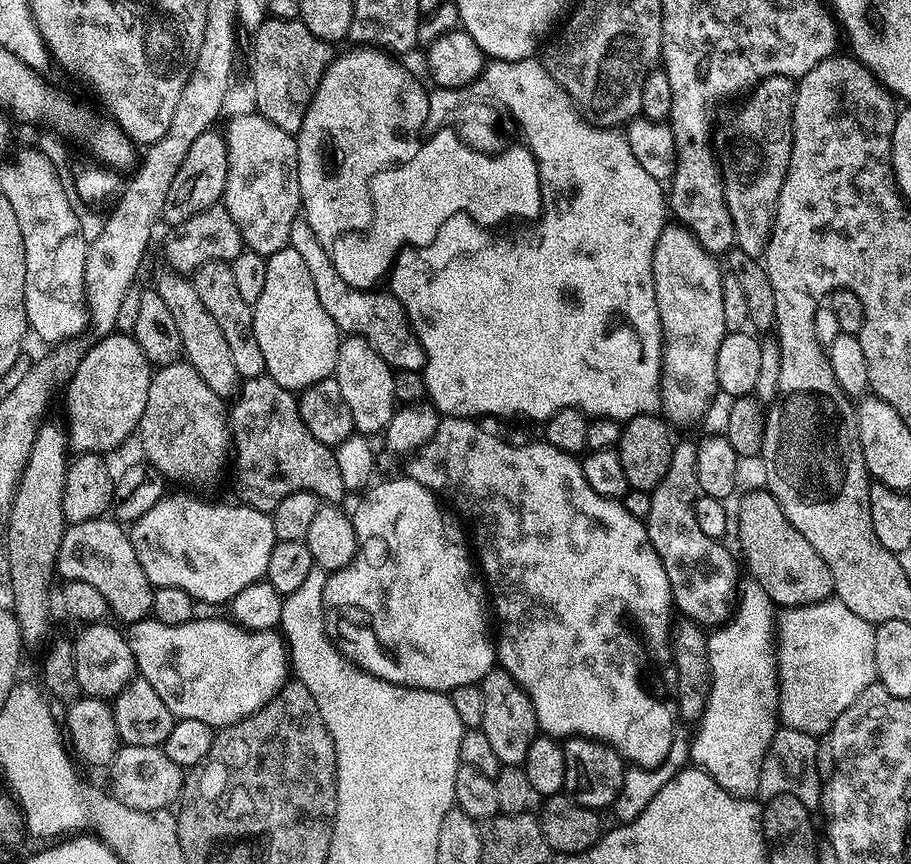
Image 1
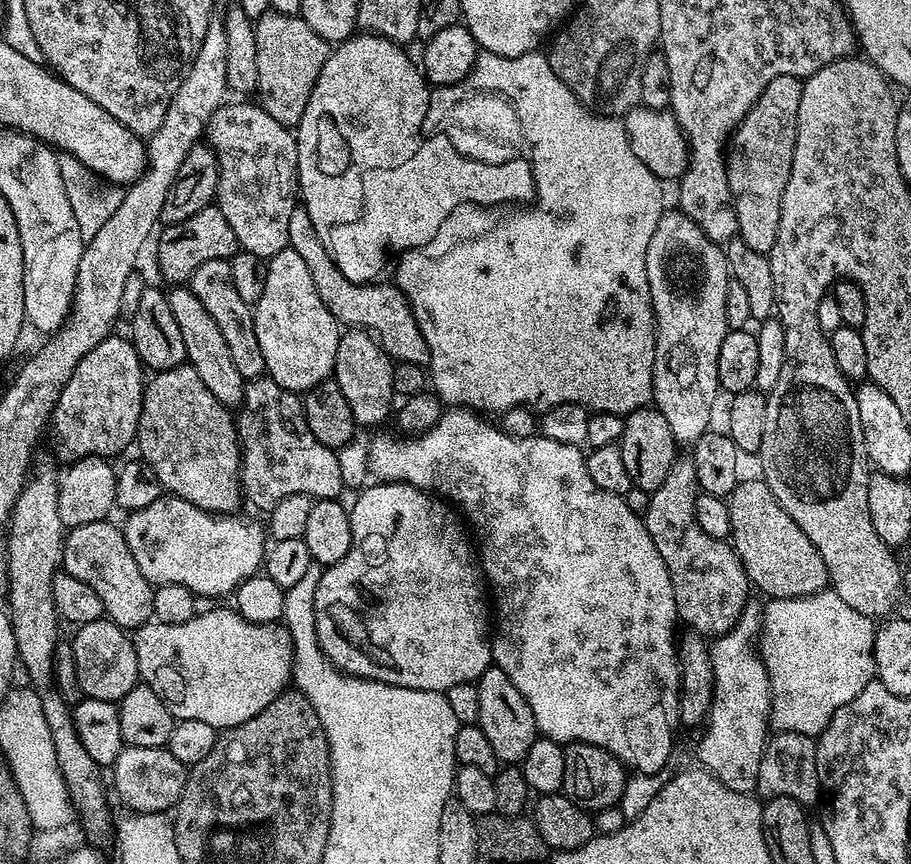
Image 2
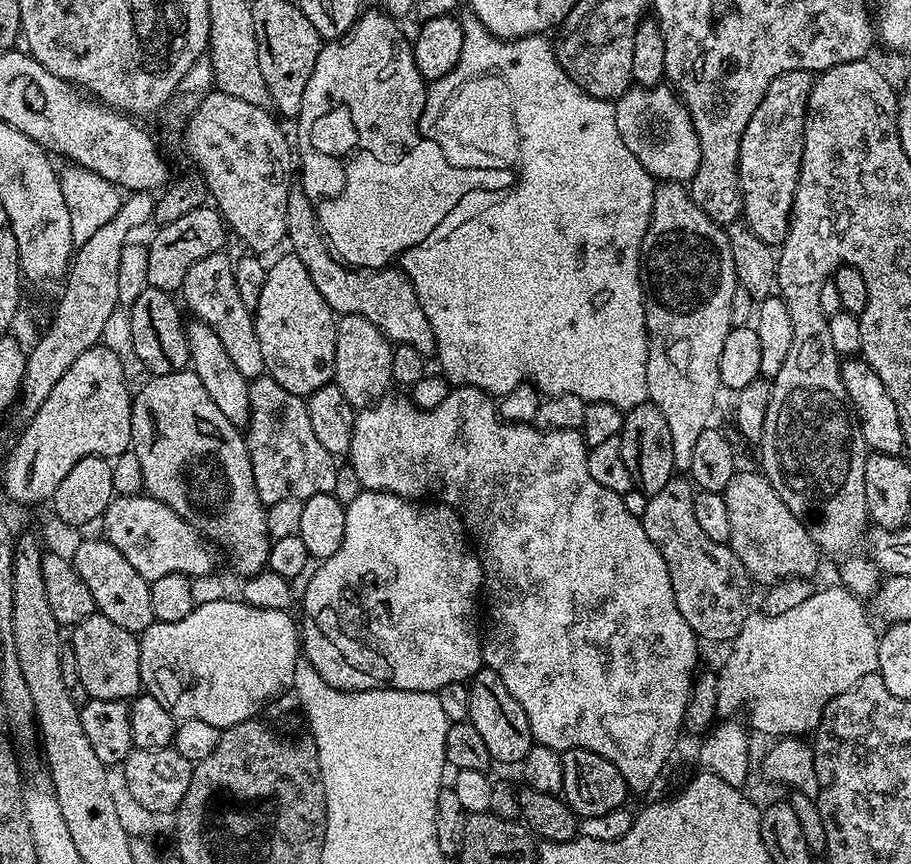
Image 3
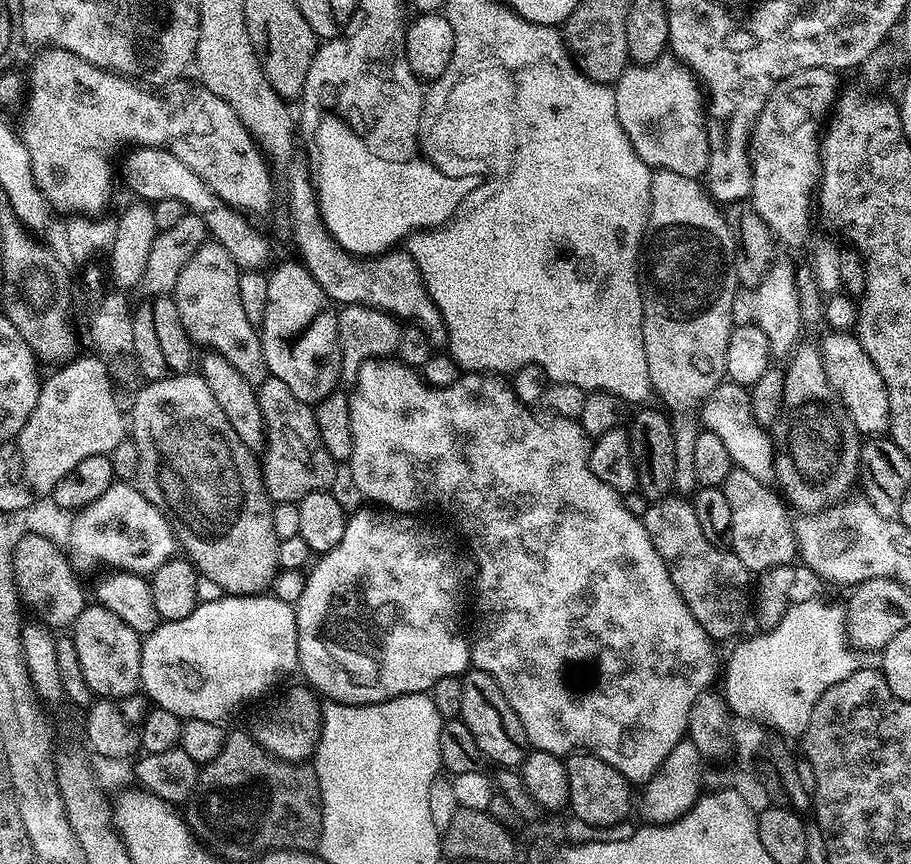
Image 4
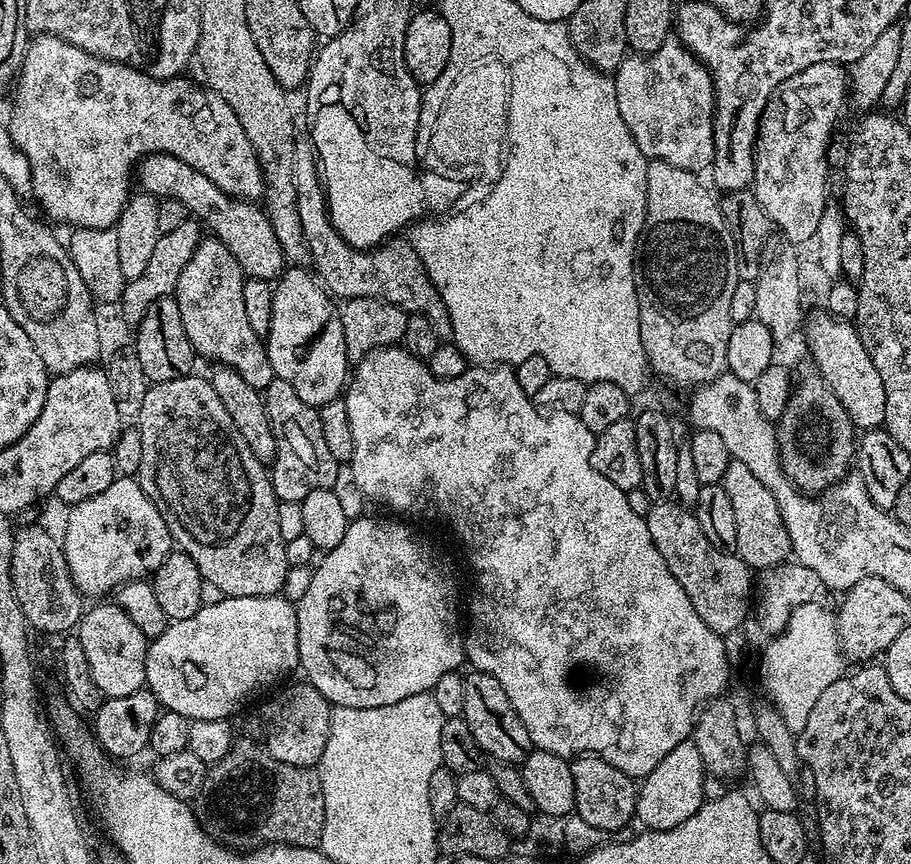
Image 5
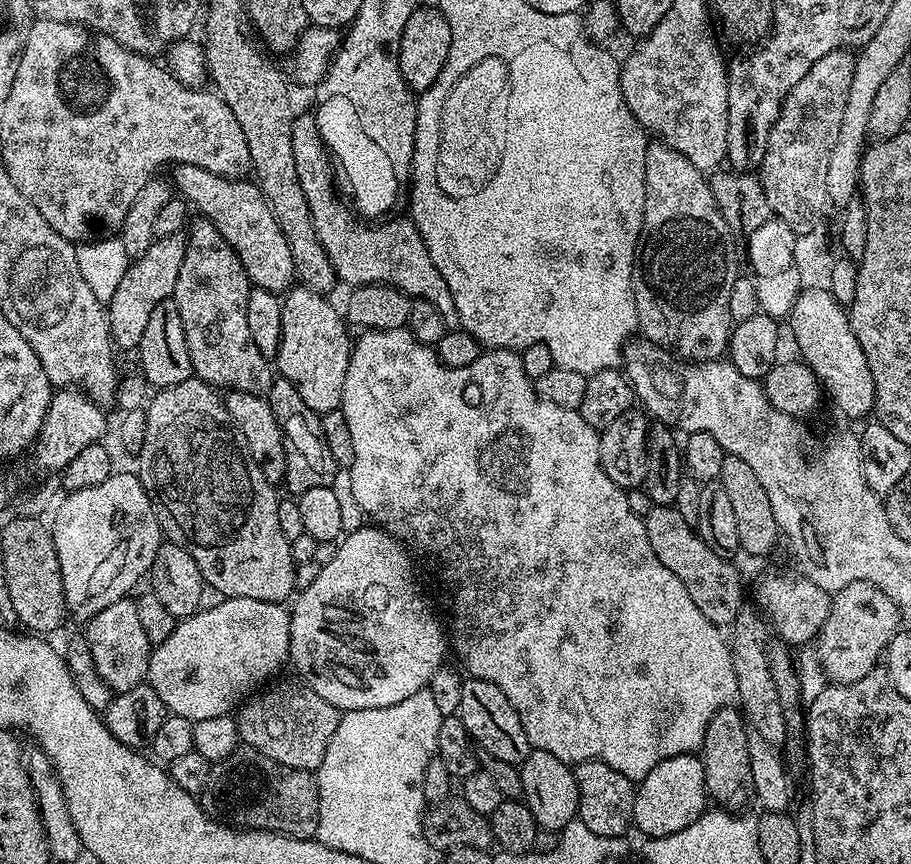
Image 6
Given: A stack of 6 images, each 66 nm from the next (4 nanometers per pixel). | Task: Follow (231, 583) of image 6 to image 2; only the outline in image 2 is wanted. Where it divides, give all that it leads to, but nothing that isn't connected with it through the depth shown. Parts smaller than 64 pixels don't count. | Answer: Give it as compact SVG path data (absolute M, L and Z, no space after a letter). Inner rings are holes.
M187 362L179 364L176 368L171 368L165 372L155 373L144 385L144 400L141 403L141 417L138 418L137 432L134 441L135 447L140 447L139 455L145 464L151 468L153 474L158 478L161 489L165 493L182 498L194 506L198 506L203 512L215 512L217 514L232 514L237 511L236 508L242 504L242 489L240 487L240 442L236 434L236 422L233 413L224 407L210 390L206 390L206 385L202 383L202 378L194 374L194 370Z

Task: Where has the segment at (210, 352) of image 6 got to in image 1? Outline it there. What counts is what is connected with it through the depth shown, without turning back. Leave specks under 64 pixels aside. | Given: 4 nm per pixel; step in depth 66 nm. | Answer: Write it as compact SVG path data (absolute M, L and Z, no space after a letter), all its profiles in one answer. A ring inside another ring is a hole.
M211 260L198 266L195 272L191 273L190 279L194 290L198 290L198 298L202 298L206 310L210 310L210 315L218 321L218 327L230 345L232 360L241 378L249 380L265 375L266 358L262 358L258 338L254 338L252 305L246 302L246 298L242 298L242 294L236 288L231 263L226 260Z

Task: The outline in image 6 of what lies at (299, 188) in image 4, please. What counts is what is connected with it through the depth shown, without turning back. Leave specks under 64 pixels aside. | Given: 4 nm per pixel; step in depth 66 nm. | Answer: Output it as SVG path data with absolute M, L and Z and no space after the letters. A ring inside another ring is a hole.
M297 115L293 119L292 141L294 166L298 166L298 182L302 182L302 191L306 193L306 202L310 206L314 234L318 234L318 242L322 242L322 250L326 250L330 258L337 281L347 286L386 284L397 288L409 298L430 302L430 306L442 314L445 329L459 329L460 319L458 310L454 310L454 297L450 295L450 288L446 286L442 274L438 274L434 262L430 262L430 254L411 219L361 222L353 209L336 197L336 188L332 185L334 164L318 134L315 115Z

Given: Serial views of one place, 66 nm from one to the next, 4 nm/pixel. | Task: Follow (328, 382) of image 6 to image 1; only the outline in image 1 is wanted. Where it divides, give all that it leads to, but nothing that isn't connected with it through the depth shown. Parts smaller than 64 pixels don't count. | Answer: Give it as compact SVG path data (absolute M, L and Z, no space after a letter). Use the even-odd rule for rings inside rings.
M286 247L278 250L266 259L266 286L258 297L258 302L252 305L254 318L254 338L258 338L258 347L262 349L262 358L266 358L265 373L278 386L289 388L293 394L309 388L314 382L322 382L333 375L338 362L338 346L342 339L340 327L322 310L322 302L318 302L318 293L314 290L314 281L310 279L310 269L304 259L298 255L298 250Z

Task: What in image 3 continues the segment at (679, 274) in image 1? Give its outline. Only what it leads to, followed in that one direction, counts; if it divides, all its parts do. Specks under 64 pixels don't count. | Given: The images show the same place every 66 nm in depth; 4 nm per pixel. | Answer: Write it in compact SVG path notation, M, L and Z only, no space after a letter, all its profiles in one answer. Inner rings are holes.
M664 182L657 187L650 226L640 247L640 285L644 288L644 313L648 331L646 386L648 400L662 410L674 441L676 472L687 474L690 457L702 430L710 426L716 395L722 392L718 362L726 334L733 328L730 301L738 286L734 274L734 258L730 254L728 232L708 217L692 200L689 189L680 182Z

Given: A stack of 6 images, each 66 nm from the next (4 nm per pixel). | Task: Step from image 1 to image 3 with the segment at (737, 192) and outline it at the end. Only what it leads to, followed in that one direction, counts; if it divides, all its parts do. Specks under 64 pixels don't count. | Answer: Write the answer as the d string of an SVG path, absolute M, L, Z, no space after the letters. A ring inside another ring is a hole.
M794 70L774 78L750 122L746 134L742 134L738 166L740 167L740 195L744 202L743 223L749 232L762 238L762 242L773 246L783 245L788 236L788 221L792 214L792 203L800 177L802 152L804 150L804 123L808 117L808 99L812 94L813 73Z

